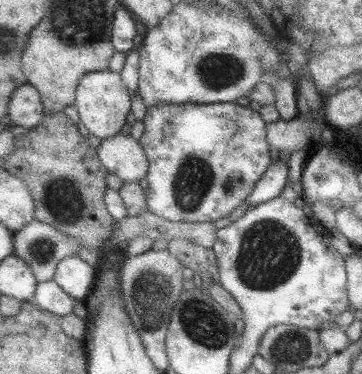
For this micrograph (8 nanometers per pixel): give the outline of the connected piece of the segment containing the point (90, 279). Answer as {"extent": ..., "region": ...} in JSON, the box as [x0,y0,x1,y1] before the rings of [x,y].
{"extent":[52,255,96,302],"region":[[[76,255],[66,256],[58,260],[52,279],[68,296],[84,302],[94,287],[96,268]]]}

